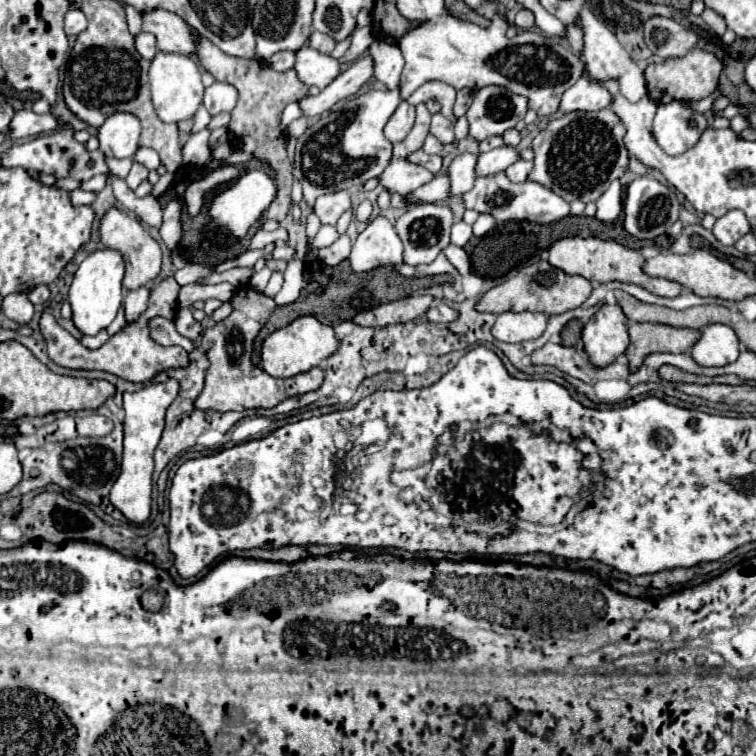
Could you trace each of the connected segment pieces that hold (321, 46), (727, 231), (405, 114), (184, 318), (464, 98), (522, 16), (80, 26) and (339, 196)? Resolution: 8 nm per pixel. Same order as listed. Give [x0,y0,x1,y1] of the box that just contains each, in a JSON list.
[[309,31,335,55],[713,209,751,245],[385,101,415,143],[175,309,201,341],[455,89,471,117],[515,9,535,29],[65,9,87,35],[315,191,351,225]]

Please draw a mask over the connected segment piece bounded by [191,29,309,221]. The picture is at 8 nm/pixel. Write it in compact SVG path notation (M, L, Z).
M191 29L193 35L197 35L199 39L195 41L195 53L199 57L199 63L205 67L205 71L209 71L217 81L223 83L233 83L239 91L239 101L235 105L235 109L231 111L231 121L229 121L229 131L237 137L237 147L243 151L253 153L257 159L267 161L277 177L277 197L275 201L269 205L269 209L265 211L267 219L275 219L275 221L283 221L289 207L291 207L291 163L287 159L287 151L285 151L285 133L279 129L279 119L281 113L285 109L287 103L301 99L303 95L307 95L309 87L303 85L297 75L293 75L293 69L289 69L287 73L279 73L273 67L269 67L265 61L259 59L241 59L241 57L231 57L227 53L223 53L217 45L213 45L209 39L201 37L195 29Z

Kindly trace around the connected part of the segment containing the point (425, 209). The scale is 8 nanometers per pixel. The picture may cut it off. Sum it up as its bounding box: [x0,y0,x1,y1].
[395,203,453,265]

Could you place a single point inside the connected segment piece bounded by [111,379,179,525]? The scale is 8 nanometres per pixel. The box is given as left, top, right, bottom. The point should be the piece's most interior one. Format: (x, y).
(145, 409)

